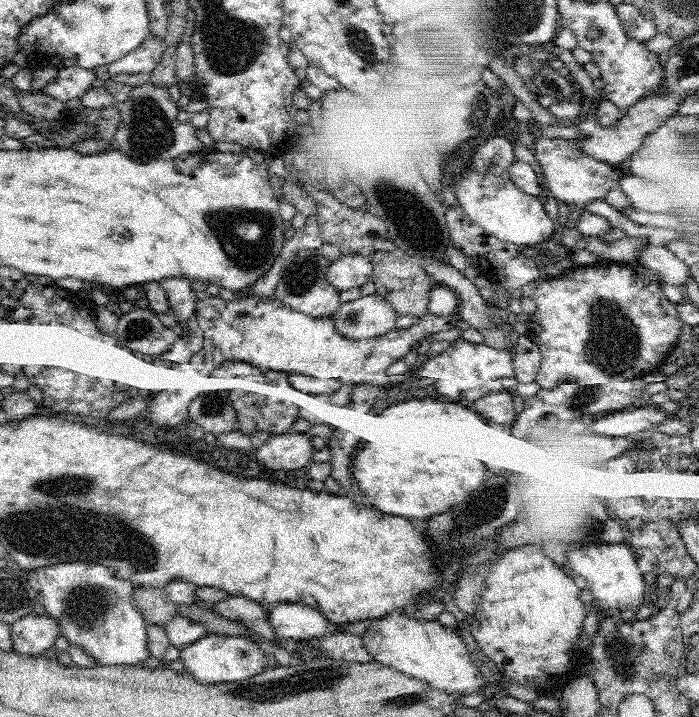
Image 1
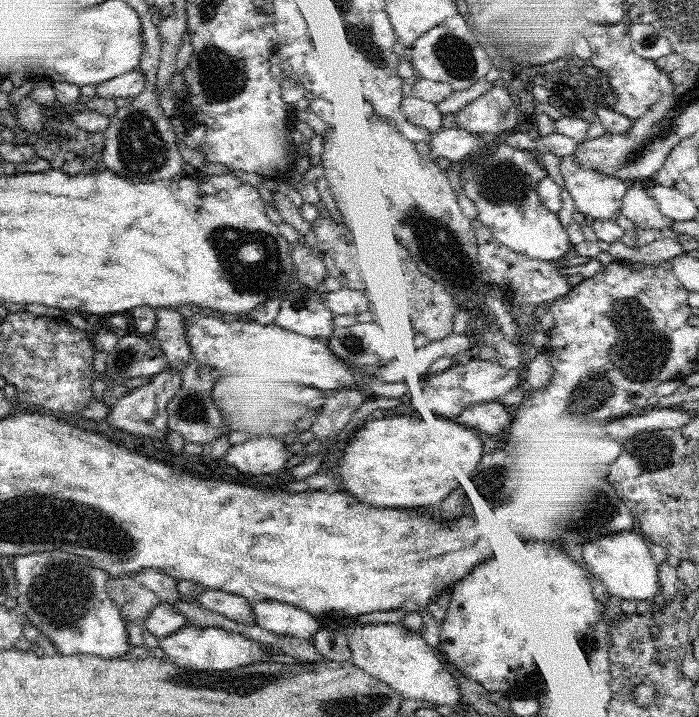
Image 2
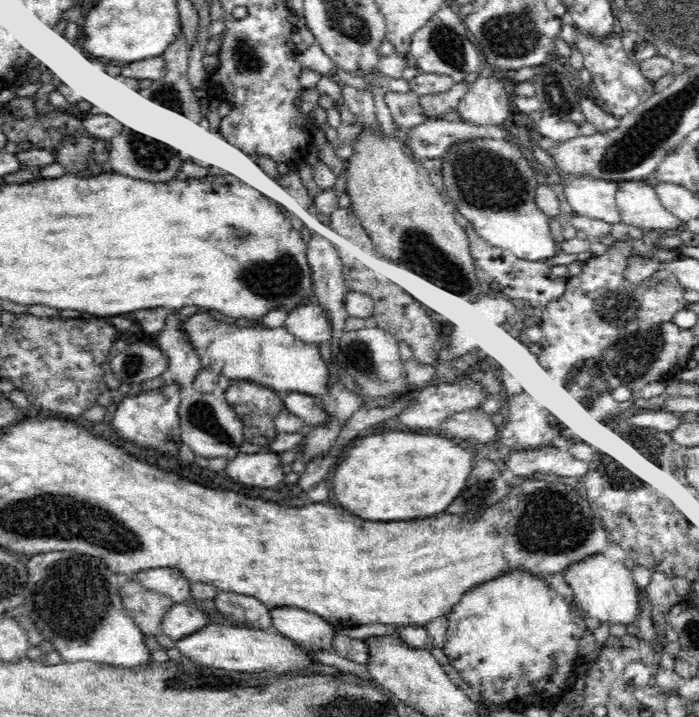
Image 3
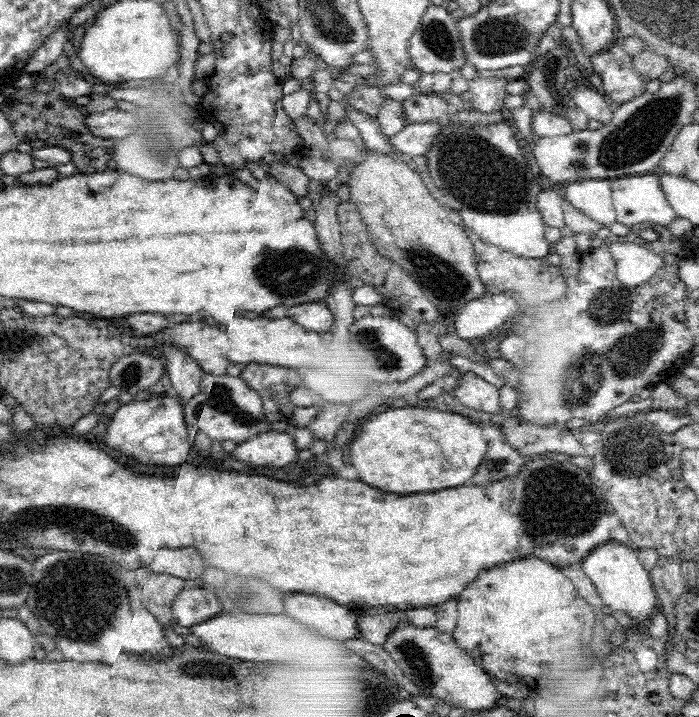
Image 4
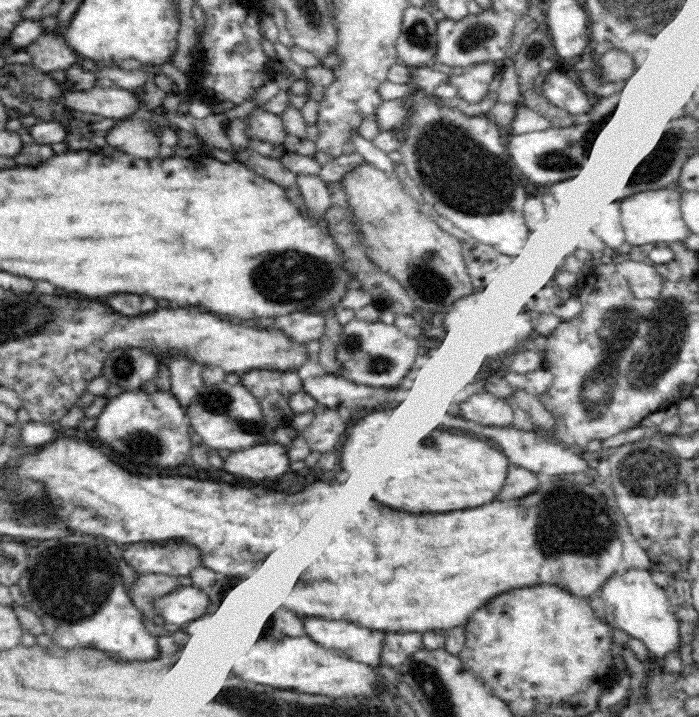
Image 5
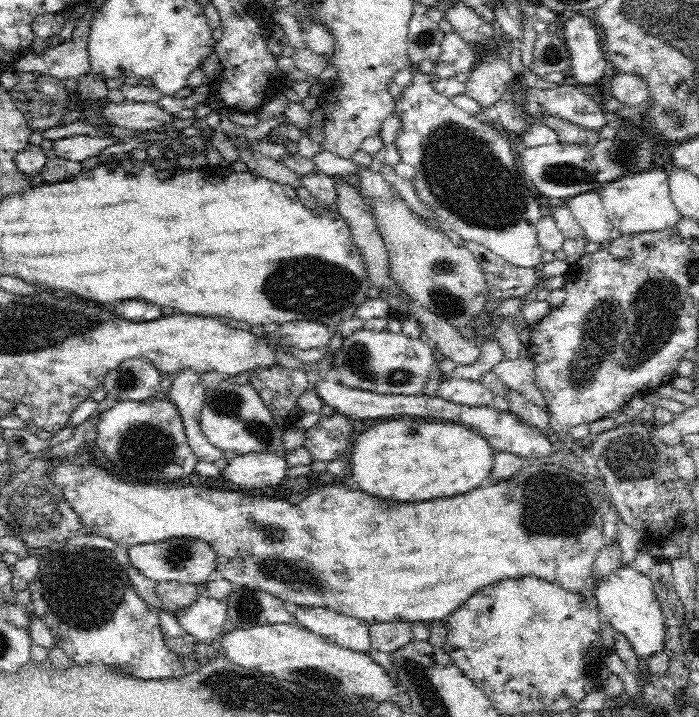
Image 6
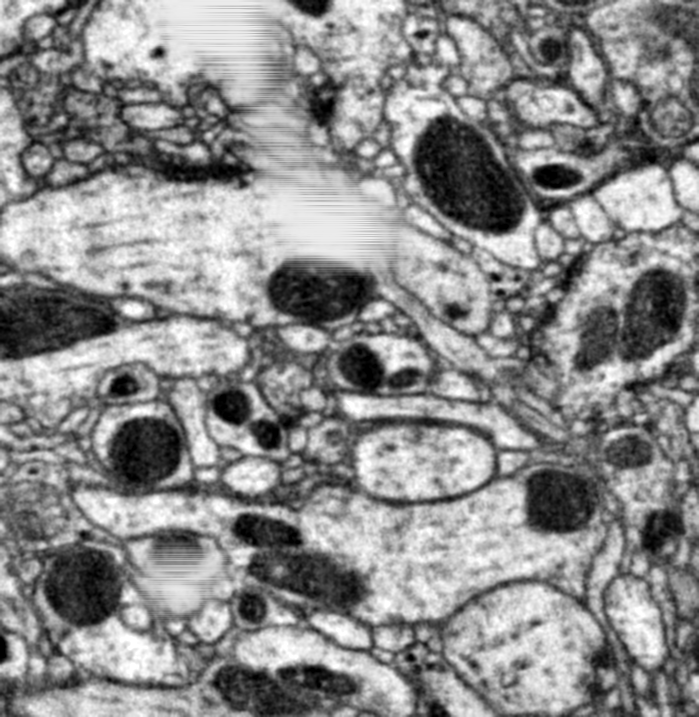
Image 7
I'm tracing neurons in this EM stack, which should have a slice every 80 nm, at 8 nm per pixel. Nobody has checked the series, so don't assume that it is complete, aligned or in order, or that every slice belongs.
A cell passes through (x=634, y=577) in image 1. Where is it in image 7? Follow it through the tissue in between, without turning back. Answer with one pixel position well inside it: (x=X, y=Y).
(x=638, y=619)

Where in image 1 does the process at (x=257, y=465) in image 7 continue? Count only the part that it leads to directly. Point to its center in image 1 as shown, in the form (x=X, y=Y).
(x=281, y=452)

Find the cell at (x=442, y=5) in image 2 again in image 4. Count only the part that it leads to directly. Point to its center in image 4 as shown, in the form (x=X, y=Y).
(x=392, y=6)

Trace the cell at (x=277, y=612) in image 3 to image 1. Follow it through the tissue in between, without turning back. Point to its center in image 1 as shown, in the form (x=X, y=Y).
(x=298, y=623)

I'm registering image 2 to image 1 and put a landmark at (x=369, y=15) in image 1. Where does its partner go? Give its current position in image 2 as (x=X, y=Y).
(x=389, y=29)

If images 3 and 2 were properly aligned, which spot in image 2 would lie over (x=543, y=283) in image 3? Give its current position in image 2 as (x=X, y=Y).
(x=552, y=285)

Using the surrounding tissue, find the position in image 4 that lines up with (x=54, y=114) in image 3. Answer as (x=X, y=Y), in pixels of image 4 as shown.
(x=60, y=112)

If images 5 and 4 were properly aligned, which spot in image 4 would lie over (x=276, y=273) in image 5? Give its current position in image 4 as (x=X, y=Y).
(x=287, y=270)

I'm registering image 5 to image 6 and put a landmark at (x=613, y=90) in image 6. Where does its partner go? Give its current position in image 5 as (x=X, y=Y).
(x=593, y=74)

